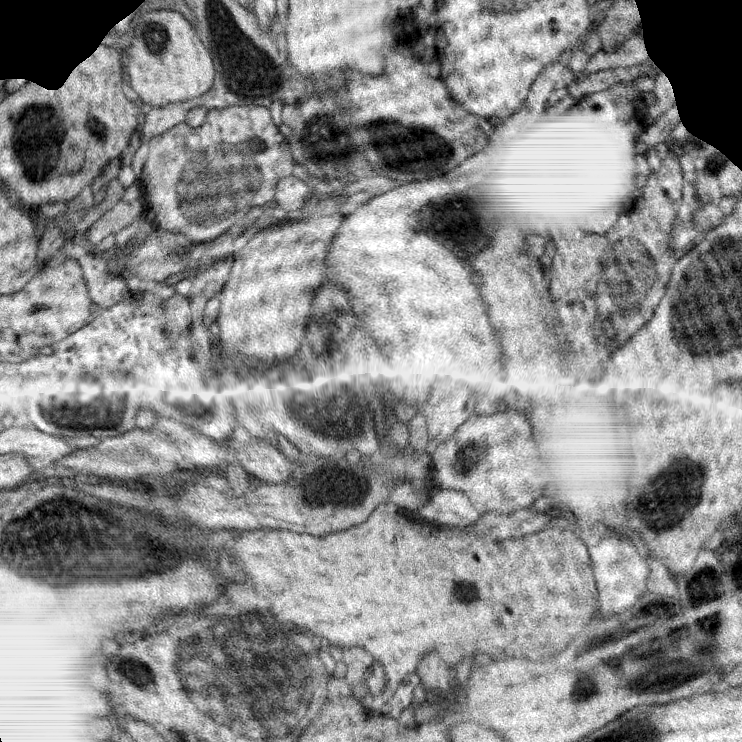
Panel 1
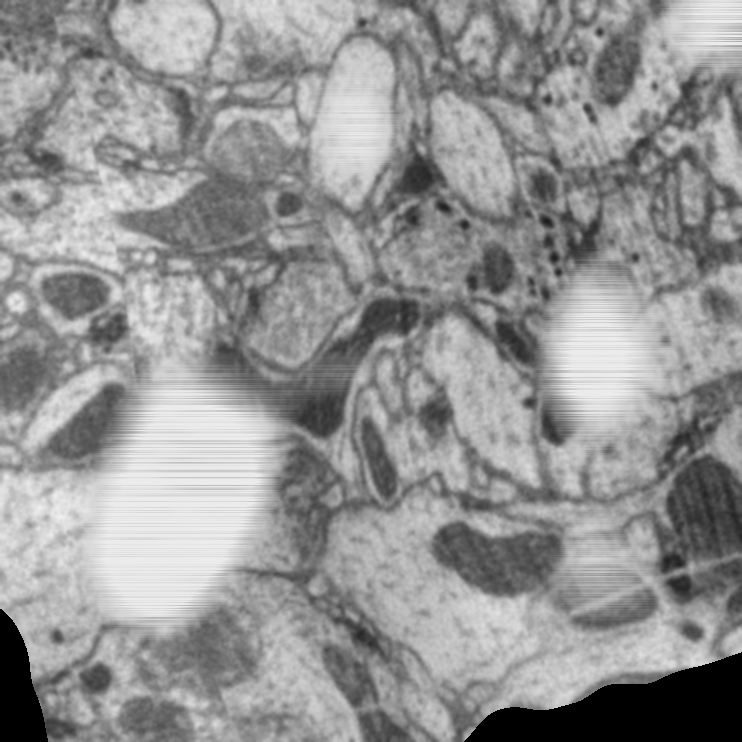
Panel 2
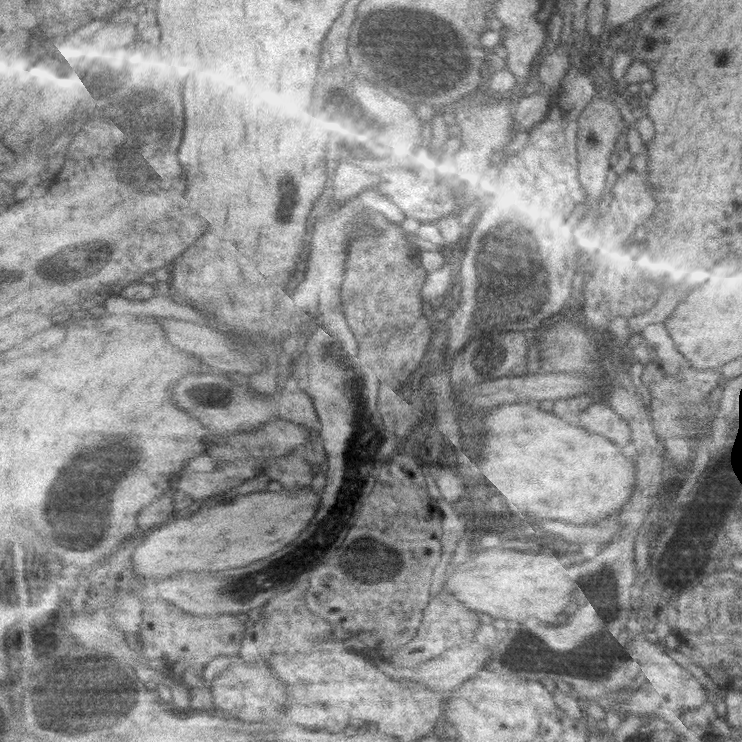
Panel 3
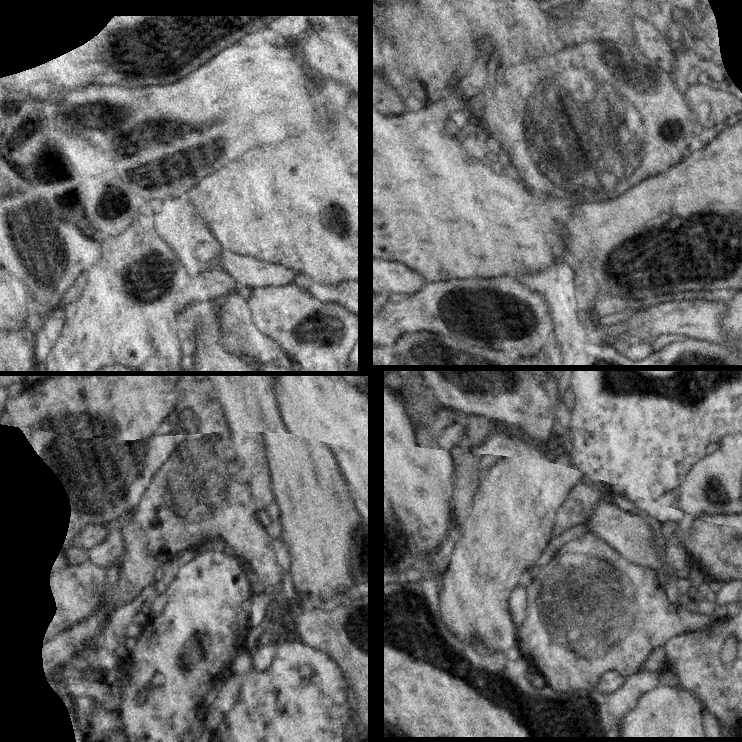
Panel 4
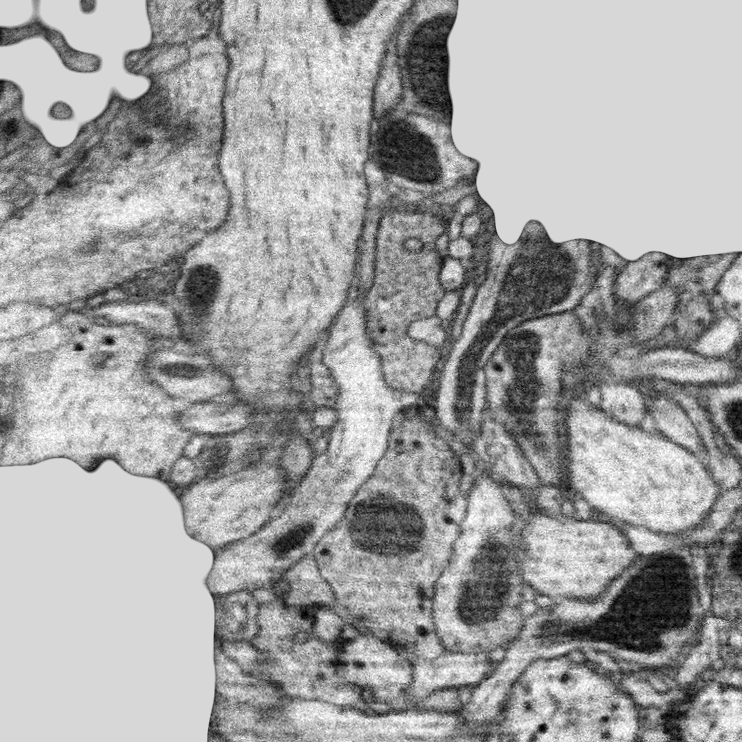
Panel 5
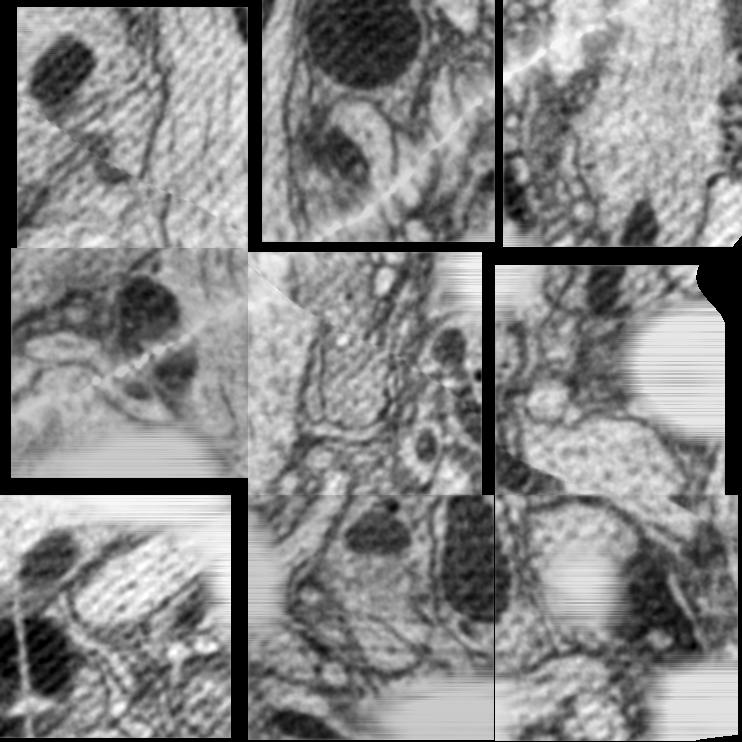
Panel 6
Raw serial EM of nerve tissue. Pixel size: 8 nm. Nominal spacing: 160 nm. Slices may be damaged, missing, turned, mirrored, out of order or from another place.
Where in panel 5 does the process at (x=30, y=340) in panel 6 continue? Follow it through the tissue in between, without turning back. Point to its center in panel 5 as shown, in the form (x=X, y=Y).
(x=151, y=315)

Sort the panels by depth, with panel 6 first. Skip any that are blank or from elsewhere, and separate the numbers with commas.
6, 5, 3, 2, 4, 1

